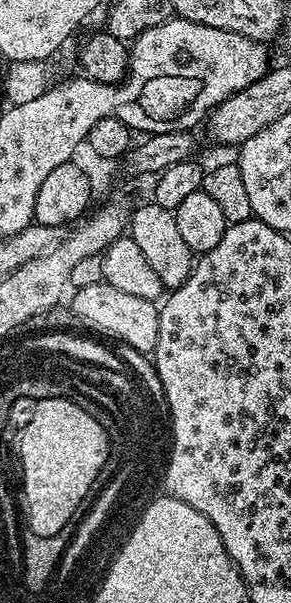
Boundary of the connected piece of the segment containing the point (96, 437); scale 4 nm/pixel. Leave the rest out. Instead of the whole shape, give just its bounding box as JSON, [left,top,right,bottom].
[16,398,110,534]

